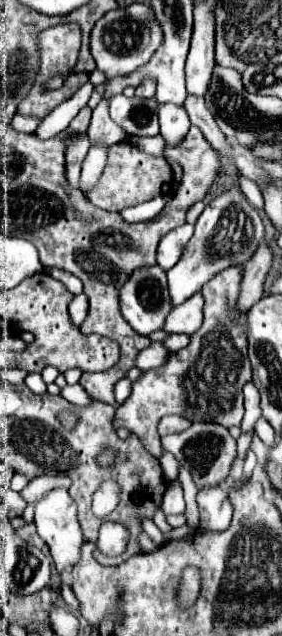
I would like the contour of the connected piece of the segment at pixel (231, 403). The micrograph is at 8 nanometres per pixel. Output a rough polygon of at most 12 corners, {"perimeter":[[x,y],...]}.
{"perimeter":[[242,265],[203,286],[190,345],[132,383],[116,423],[160,457],[158,421],[242,423],[252,381]]}

